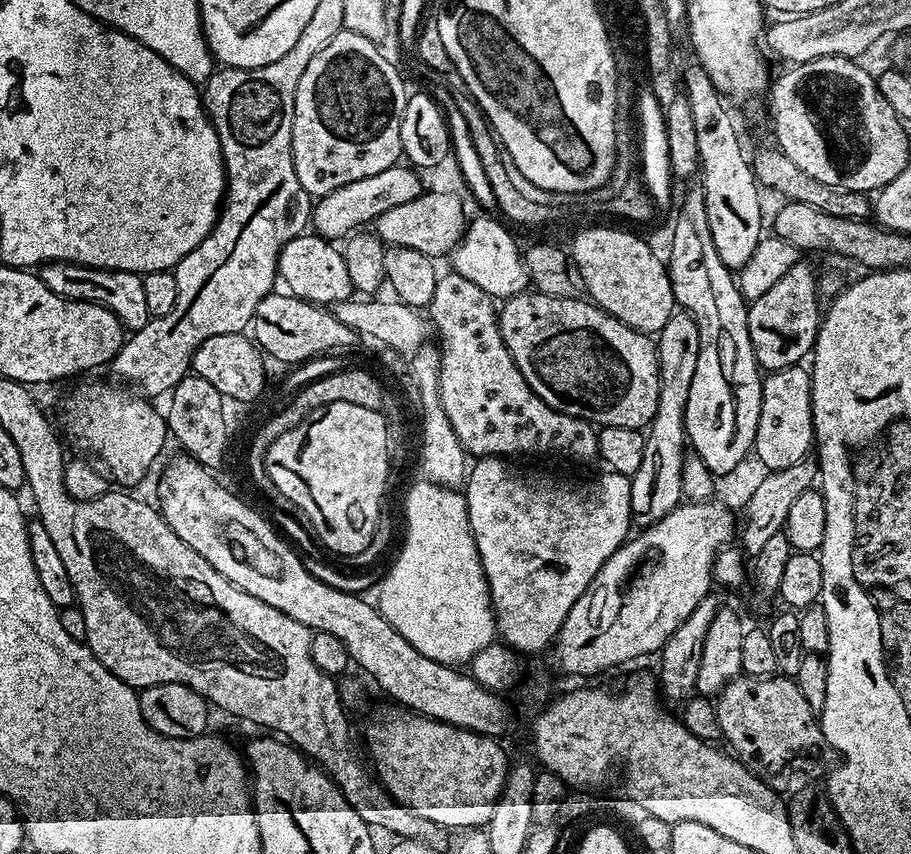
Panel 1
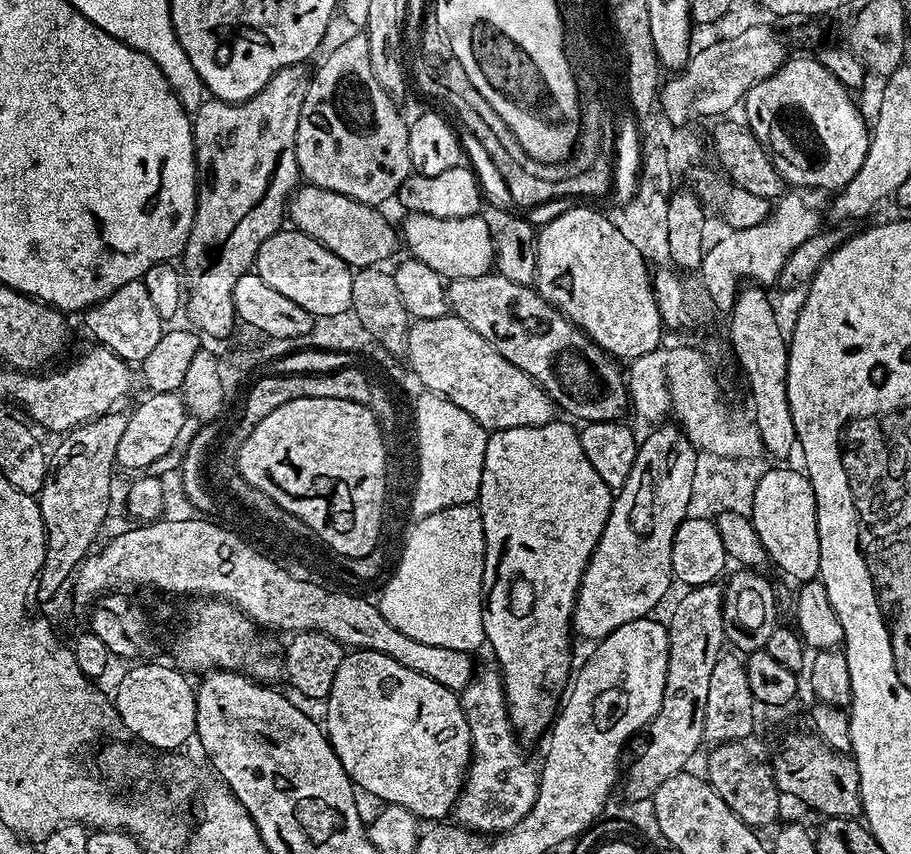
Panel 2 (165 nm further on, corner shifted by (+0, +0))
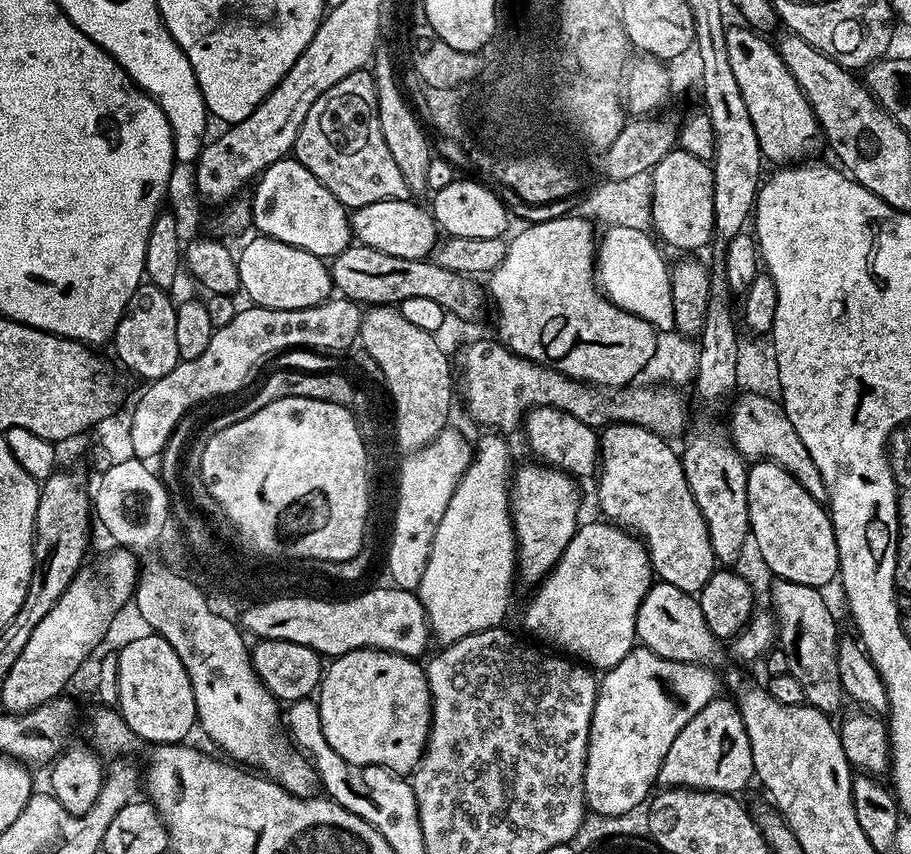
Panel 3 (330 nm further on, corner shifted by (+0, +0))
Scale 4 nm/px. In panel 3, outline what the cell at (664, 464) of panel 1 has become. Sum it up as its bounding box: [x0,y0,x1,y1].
[524,523,654,670]

